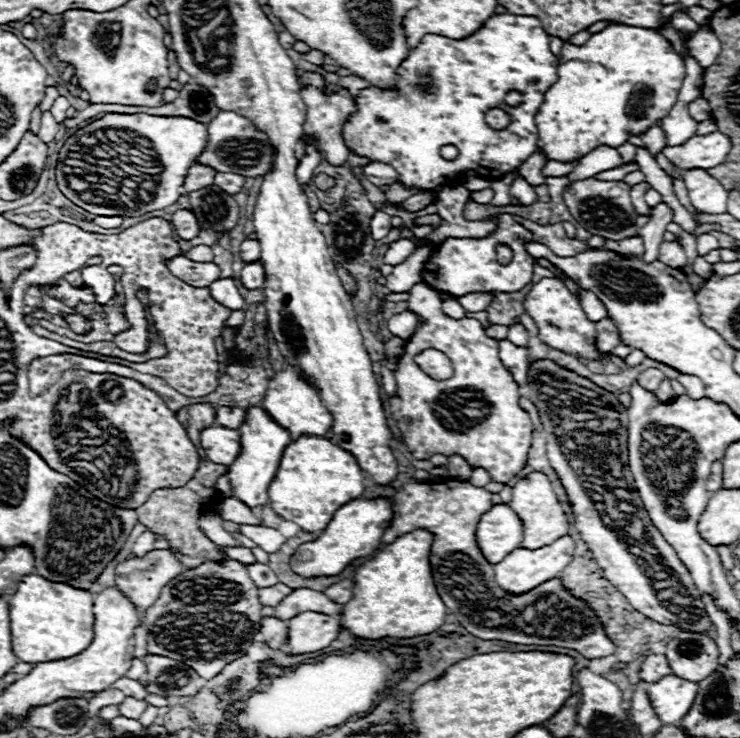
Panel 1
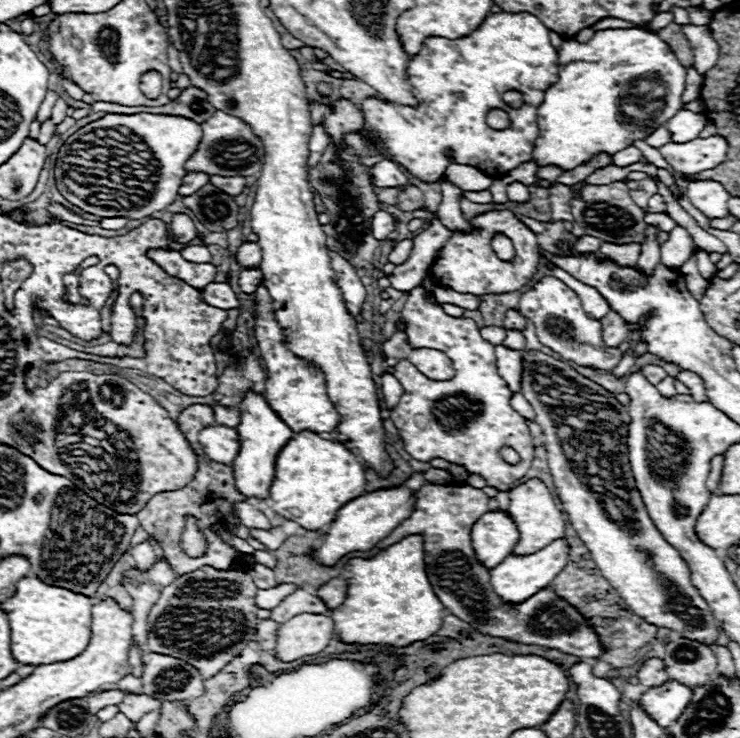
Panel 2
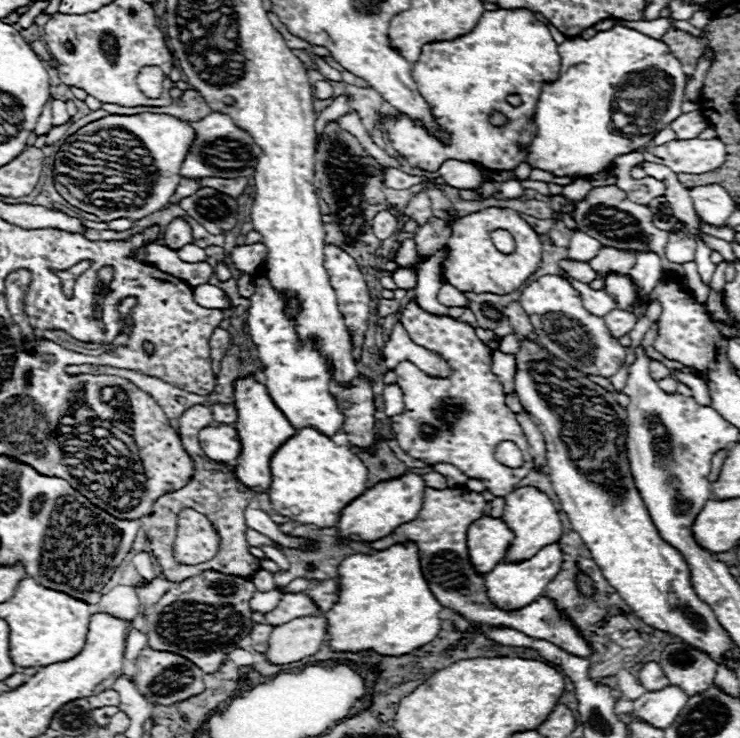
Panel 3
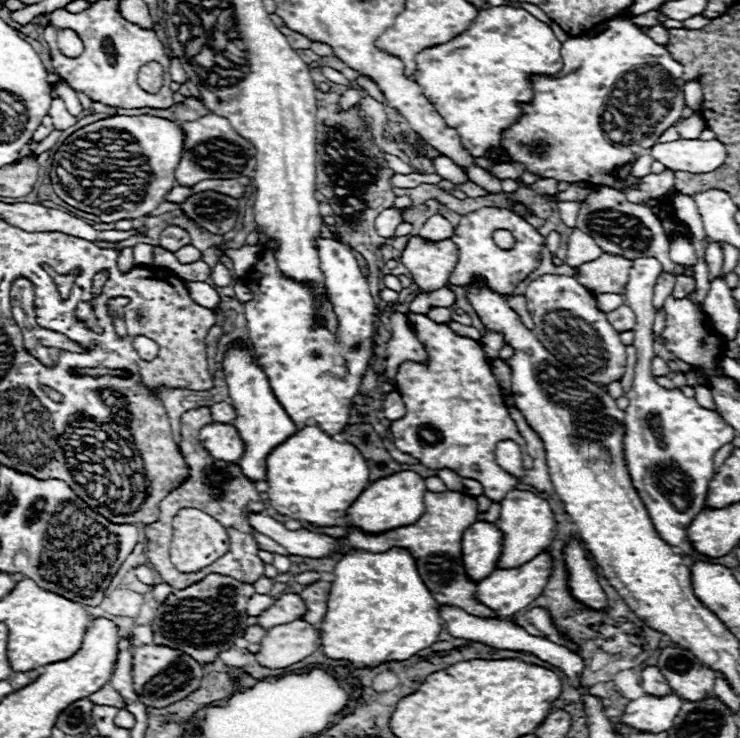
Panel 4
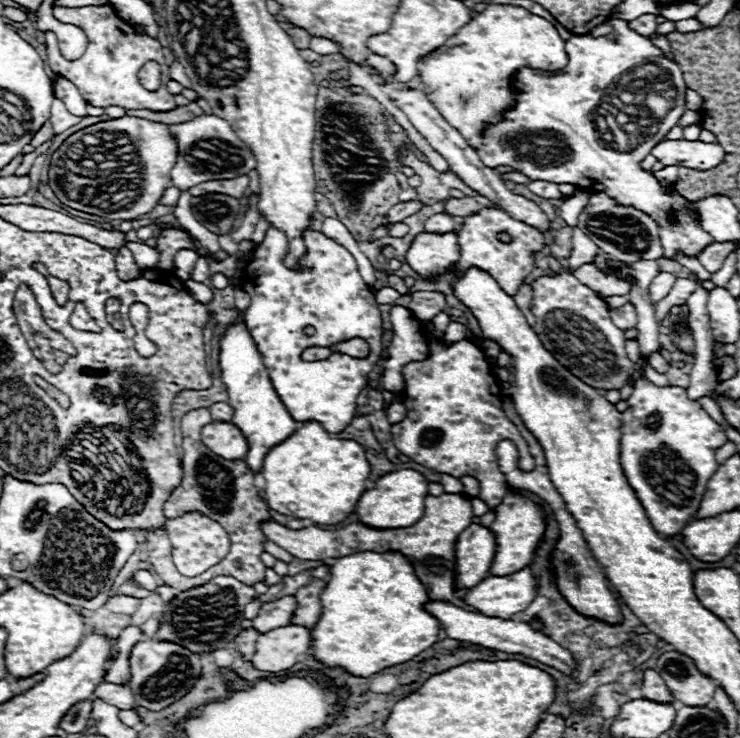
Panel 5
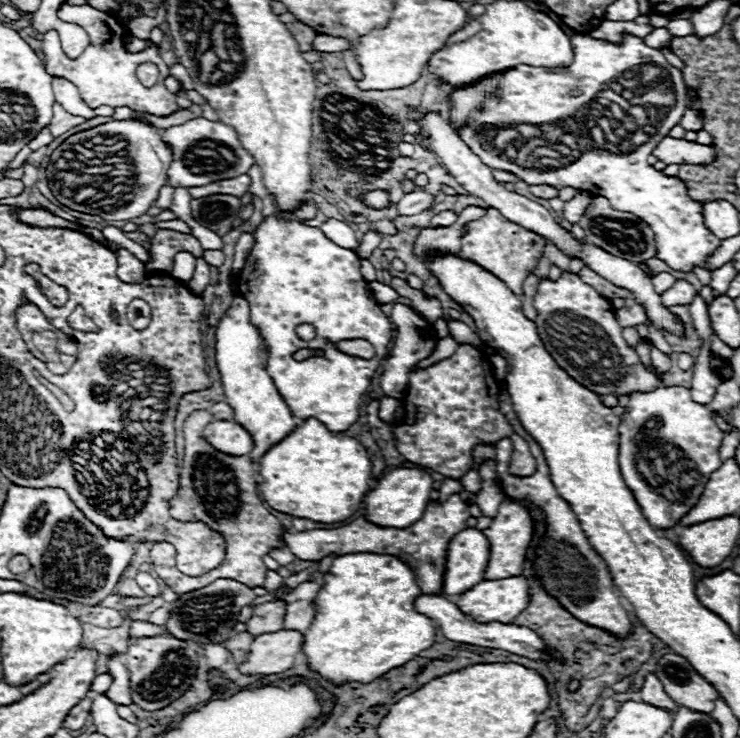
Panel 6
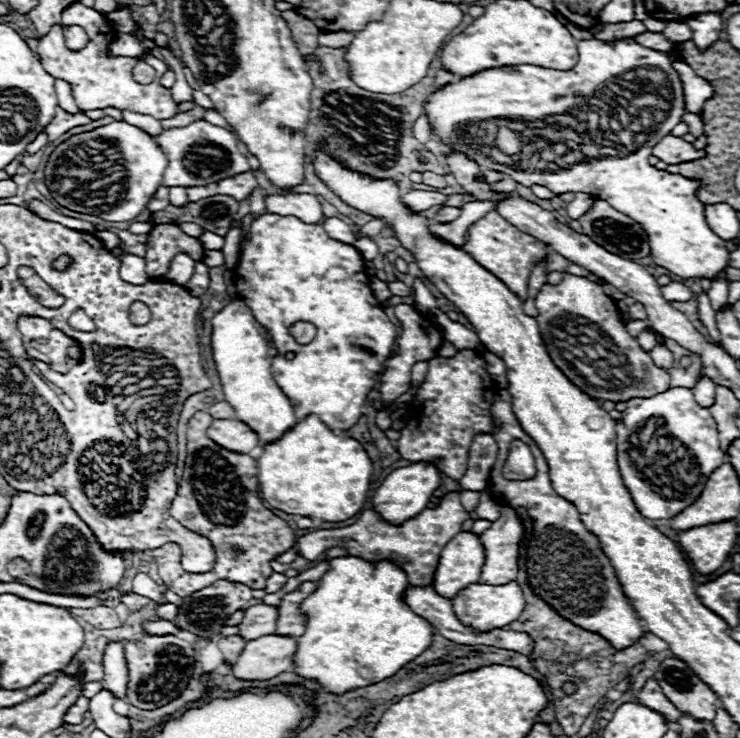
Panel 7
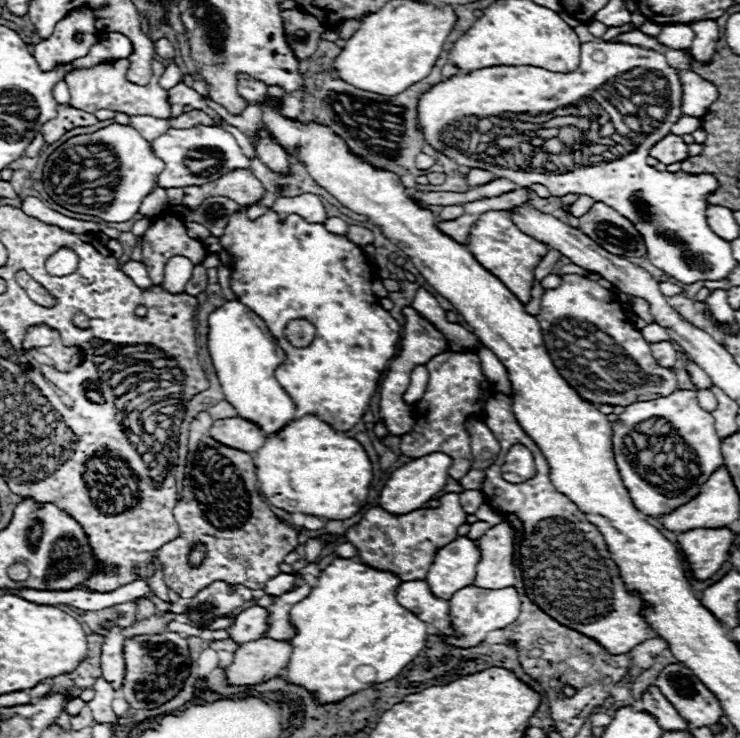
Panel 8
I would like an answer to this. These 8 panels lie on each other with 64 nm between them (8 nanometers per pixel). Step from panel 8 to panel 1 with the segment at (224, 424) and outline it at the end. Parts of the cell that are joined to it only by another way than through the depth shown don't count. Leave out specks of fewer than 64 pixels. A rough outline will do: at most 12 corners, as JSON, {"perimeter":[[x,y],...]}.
{"perimeter":[[204,428],[206,456],[230,466],[240,454],[238,430]]}

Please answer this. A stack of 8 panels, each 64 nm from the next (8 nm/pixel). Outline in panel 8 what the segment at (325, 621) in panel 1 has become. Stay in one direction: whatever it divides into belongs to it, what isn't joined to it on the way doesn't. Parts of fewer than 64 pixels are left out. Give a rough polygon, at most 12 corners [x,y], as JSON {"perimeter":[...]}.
{"perimeter":[[284,640],[238,646],[226,680],[254,686],[280,676],[292,654]]}

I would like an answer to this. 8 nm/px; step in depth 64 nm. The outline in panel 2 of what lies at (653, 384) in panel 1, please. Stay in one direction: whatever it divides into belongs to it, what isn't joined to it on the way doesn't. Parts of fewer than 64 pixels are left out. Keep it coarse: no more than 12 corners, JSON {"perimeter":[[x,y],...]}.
{"perimeter":[[648,364],[644,368],[646,376],[652,384],[658,384],[668,374],[664,368]]}

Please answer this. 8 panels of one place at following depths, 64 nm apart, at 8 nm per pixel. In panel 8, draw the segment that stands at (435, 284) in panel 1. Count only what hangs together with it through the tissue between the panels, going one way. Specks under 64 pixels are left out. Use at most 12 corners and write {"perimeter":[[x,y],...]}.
{"perimeter":[[506,210],[486,212],[468,250],[522,304],[548,246]]}

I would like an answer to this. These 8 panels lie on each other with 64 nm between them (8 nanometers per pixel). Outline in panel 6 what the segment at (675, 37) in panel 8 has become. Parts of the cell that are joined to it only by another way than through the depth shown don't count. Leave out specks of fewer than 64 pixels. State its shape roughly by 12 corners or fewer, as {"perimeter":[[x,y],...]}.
{"perimeter":[[670,20],[670,36],[688,36],[694,28],[688,20]]}

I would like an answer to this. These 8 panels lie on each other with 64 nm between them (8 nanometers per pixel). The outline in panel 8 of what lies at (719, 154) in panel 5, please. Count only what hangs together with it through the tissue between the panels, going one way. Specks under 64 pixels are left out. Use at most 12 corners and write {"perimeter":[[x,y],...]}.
{"perimeter":[[668,134],[650,148],[650,156],[662,164],[688,158],[688,144]]}

